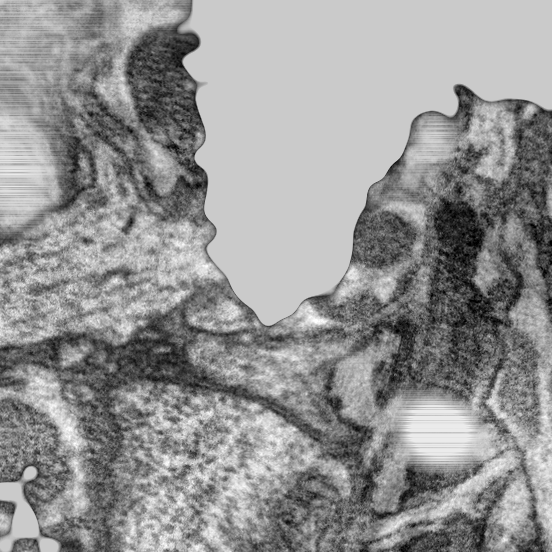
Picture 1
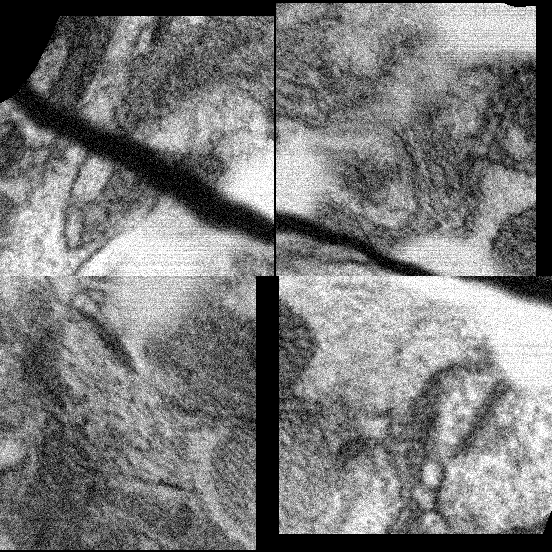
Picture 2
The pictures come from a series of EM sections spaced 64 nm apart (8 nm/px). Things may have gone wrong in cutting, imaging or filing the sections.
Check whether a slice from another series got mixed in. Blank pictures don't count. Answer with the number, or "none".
none

